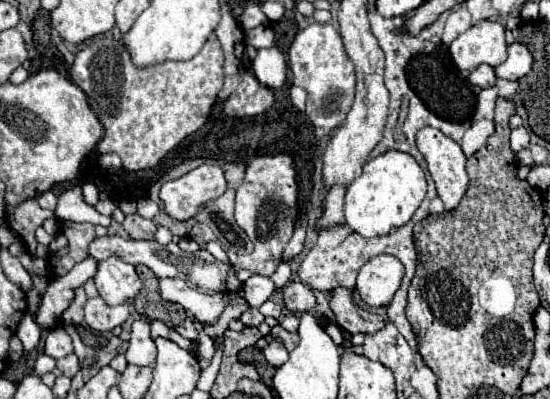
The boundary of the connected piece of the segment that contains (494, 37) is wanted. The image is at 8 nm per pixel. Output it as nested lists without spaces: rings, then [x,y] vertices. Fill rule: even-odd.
[[[480,20],[450,44],[450,56],[462,72],[472,72],[480,64],[502,64],[506,60],[504,26],[500,22]]]

